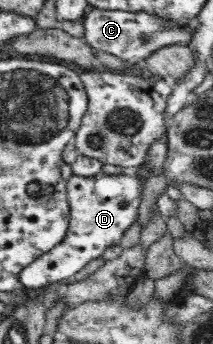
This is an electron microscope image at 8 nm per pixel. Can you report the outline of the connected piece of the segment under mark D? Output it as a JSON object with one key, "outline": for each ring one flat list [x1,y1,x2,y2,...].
{"outline":[[166,135,153,141,153,144,147,149,145,162,140,166,143,170,141,175,135,175,134,171,120,175,107,175,104,172,99,172,91,177,71,175,66,180,66,198,70,208,67,234,57,246,53,246,49,252,37,257,37,260,21,270,19,282,23,289,37,289,67,279,69,276,77,274,79,270,83,270,91,260,102,256,108,246,118,244,125,230,135,222,135,218,138,216,139,204,141,204,139,196,141,196,143,182,156,177,157,172,164,168,167,146]]}

